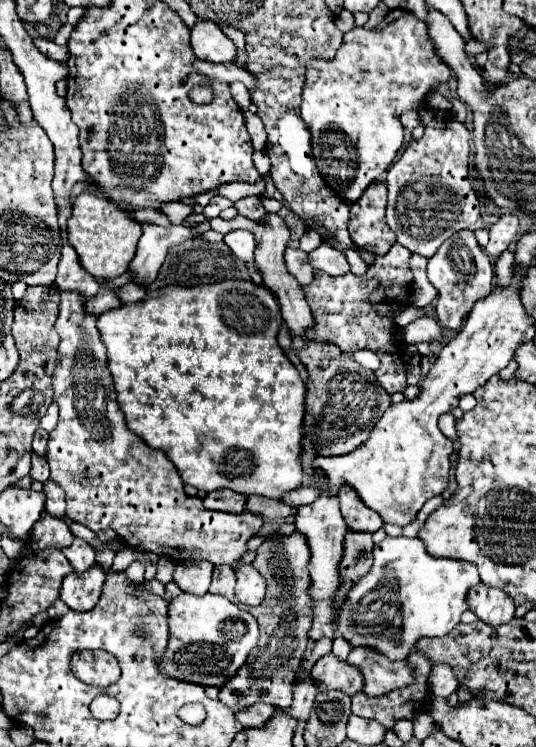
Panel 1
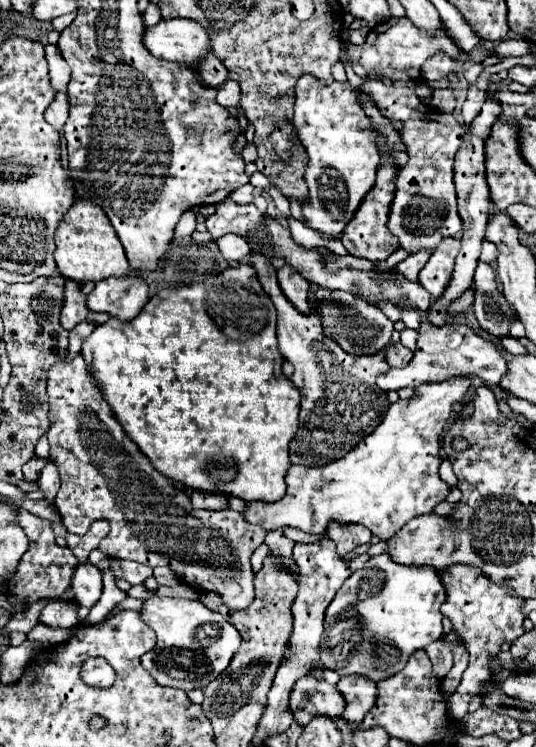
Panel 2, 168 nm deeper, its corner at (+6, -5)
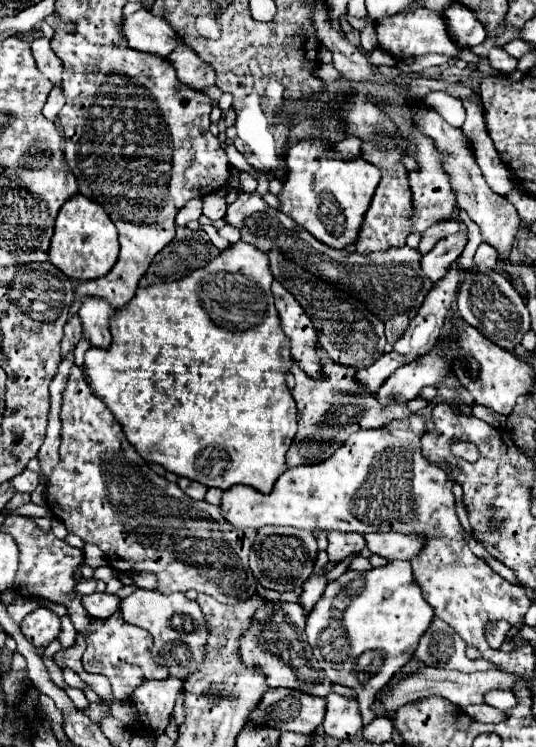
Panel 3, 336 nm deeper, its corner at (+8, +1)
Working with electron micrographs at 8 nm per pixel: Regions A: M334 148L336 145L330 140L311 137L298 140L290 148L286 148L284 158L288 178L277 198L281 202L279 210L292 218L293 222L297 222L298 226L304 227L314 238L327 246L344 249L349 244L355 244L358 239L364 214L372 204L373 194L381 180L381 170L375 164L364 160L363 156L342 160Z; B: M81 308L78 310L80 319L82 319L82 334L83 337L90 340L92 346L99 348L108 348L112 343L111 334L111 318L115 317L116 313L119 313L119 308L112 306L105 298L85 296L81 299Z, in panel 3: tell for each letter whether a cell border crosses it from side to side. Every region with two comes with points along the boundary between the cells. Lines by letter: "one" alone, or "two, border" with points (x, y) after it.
A: one
B: one

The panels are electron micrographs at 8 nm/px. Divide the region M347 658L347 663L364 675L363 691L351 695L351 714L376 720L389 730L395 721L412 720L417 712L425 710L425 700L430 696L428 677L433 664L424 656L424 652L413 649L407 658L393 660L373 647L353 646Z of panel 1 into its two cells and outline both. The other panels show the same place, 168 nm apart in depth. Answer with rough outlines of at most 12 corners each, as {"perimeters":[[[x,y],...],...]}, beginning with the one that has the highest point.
{"perimeters":[[[353,646],[347,663],[371,697],[415,683],[408,658]],[[415,649],[415,683],[375,697],[351,695],[351,714],[386,730],[425,710],[433,664]]]}

